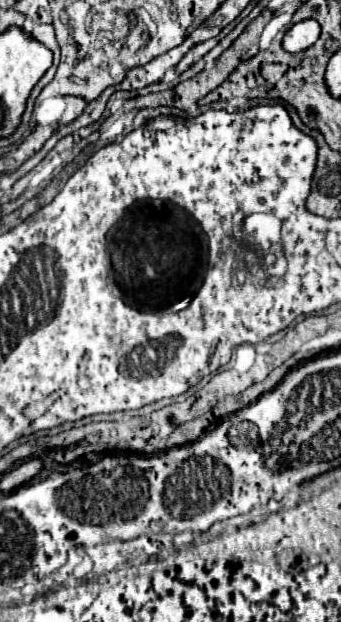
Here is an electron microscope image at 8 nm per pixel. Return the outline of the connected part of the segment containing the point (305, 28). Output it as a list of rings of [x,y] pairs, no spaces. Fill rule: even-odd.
[[[306,18],[296,22],[282,40],[282,46],[286,52],[300,52],[310,48],[320,38],[320,24],[314,18]]]

